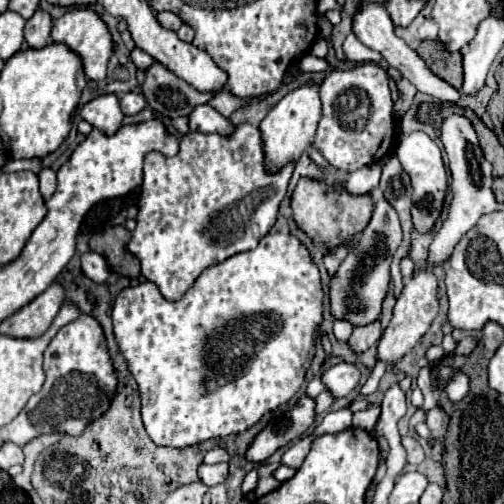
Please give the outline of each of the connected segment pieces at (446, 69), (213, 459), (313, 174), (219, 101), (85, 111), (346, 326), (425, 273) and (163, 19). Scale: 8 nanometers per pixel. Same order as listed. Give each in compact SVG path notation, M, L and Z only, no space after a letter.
M425 40L419 44L417 54L427 62L427 66L449 84L461 88L463 84L463 58L461 52L449 52L439 40Z
M213 448L205 456L205 464L217 464L217 462L229 462L229 454L225 448Z
M305 152L305 154L299 158L299 162L297 162L295 170L293 170L293 178L291 178L291 182L289 182L289 190L293 190L295 184L297 184L297 180L303 178L303 176L309 176L309 178L317 178L317 180L321 180L321 178L327 176L327 172L325 172L319 164L315 164L315 162L309 158L309 154Z
M219 92L215 98L211 98L209 100L209 104L221 114L221 116L229 116L235 108L239 108L239 106L243 106L245 102L253 102L253 100L259 100L259 98L237 98L237 96L233 96L231 92Z
M103 94L81 108L81 118L87 120L91 126L101 128L105 134L115 134L121 126L123 112L115 94Z
M335 320L333 322L333 332L335 332L335 338L337 340L347 340L349 336L351 336L351 332L353 332L353 324L349 322L349 320Z
M419 270L415 276L405 284L401 296L397 298L393 318L383 332L379 346L377 346L377 358L387 360L387 362L399 362L419 340L421 336L429 330L433 318L439 312L439 300L437 300L437 276L431 270Z
M159 12L157 14L157 20L159 20L159 24L163 28L169 28L169 30L179 30L181 24L183 24L181 18L177 14L173 14L173 12Z

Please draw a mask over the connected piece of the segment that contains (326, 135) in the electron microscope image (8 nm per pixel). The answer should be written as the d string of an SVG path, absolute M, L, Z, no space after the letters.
M357 64L351 70L335 68L321 84L321 102L323 114L313 144L333 168L353 172L391 152L395 134L393 100L387 86L387 74L381 66Z

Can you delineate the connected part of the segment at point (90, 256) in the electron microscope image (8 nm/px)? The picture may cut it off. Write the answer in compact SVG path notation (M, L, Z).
M97 252L83 254L81 268L83 268L83 274L87 278L91 278L93 282L97 282L97 284L105 284L109 274L111 274L111 268L109 268L107 260L101 254L97 254Z

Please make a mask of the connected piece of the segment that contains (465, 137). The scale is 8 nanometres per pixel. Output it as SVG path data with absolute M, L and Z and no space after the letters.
M451 114L441 122L441 142L445 146L445 152L449 156L449 170L451 170L451 188L453 188L453 200L447 210L447 220L443 222L441 230L437 232L433 244L429 246L429 262L445 262L451 258L451 252L455 244L461 240L461 236L471 230L477 220L483 214L503 210L503 206L495 200L491 192L491 164L485 160L483 150L479 146L477 132L471 124L471 120L463 114Z

